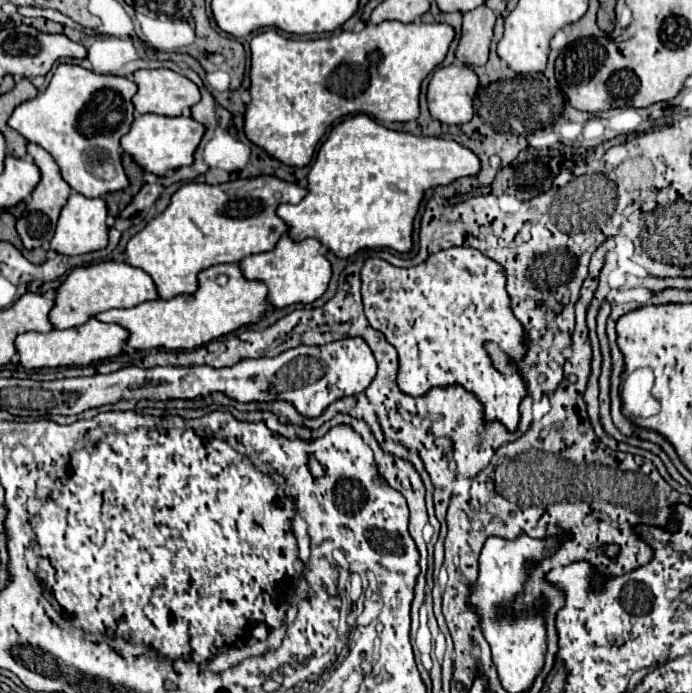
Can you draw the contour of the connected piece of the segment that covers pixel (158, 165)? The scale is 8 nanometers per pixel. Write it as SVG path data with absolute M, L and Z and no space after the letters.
M139 115L131 131L121 137L121 147L135 159L137 165L141 165L145 171L151 173L163 173L167 169L179 169L193 165L193 153L205 133L205 127L191 119L191 117L163 117L163 115Z

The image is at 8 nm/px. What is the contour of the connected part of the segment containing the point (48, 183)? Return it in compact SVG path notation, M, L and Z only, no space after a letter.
M29 143L27 153L33 157L35 165L41 169L41 181L35 187L35 191L31 193L31 203L27 201L27 209L17 221L17 231L21 235L23 247L31 251L31 249L37 249L37 247L49 247L49 241L51 241L51 237L55 233L59 213L61 213L63 205L67 203L67 197L71 195L71 187L63 181L63 177L59 173L59 165L55 163L55 159L43 147L39 147L35 143Z

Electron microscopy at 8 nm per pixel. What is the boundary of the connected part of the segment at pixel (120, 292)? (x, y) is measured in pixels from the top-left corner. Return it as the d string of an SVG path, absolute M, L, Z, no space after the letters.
M107 261L89 267L77 267L71 271L67 281L57 289L55 307L51 309L49 319L55 329L71 329L85 325L91 317L95 317L101 311L113 307L135 307L157 297L159 293L155 289L155 283L151 281L151 275L143 273L143 269L135 269L133 265Z

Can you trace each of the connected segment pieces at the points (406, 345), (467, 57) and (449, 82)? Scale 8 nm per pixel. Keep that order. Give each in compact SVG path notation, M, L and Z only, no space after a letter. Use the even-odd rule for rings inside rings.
M467 247L443 249L443 251L435 253L435 255L431 255L425 263L421 263L421 265L417 265L417 267L409 267L409 269L393 267L393 265L389 265L387 261L377 259L377 257L365 261L365 265L363 265L363 269L361 269L363 311L365 311L365 317L369 319L369 325L371 325L373 329L381 331L383 337L397 349L397 357L399 357L397 385L399 385L399 389L401 389L405 395L421 397L421 395L427 395L433 387L461 385L463 389L467 389L469 393L473 393L473 395L479 399L479 403L483 405L483 413L485 413L483 419L485 419L485 423L495 423L495 421L497 421L497 423L501 423L509 433L515 433L515 431L517 431L517 423L519 423L519 417L521 417L521 415L519 415L519 405L521 405L521 401L529 395L527 383L523 381L523 373L519 373L519 365L517 365L517 363L519 363L519 357L523 357L523 353L527 351L527 333L525 333L521 321L511 313L511 299L509 299L509 295L507 295L505 285L507 285L505 269L503 269L497 261L485 257L481 251L477 251L477 249L467 249ZM373 283L379 283L379 287L371 291L371 285L373 285ZM489 343L495 343L495 345L503 351L503 355L505 355L505 359L507 359L507 361L503 363L503 367L495 367L495 363L493 363L493 359L491 359L491 355L489 355L489 351L487 351L487 345L489 345Z
M481 5L473 11L463 13L461 41L455 51L457 59L465 65L485 65L489 57L489 43L493 37L495 13Z
M439 67L429 83L429 113L447 125L463 125L473 119L473 97L479 79L469 67Z

